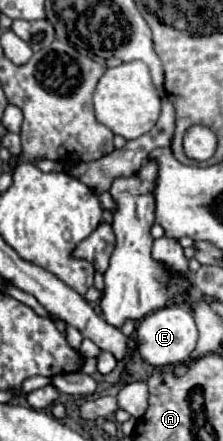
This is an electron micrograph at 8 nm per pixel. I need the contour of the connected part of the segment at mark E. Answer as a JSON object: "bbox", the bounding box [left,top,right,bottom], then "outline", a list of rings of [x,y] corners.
{"bbox":[136,305,198,367],"outline":[[[172,305],[172,307],[162,307],[146,315],[140,321],[136,339],[138,339],[138,351],[146,363],[150,363],[152,367],[166,367],[166,365],[178,365],[188,361],[198,341],[198,329],[196,329],[192,311]]]}

